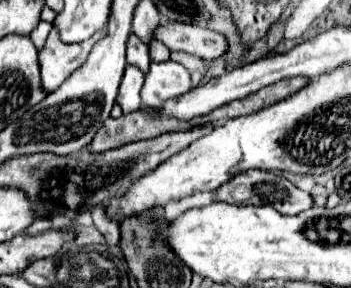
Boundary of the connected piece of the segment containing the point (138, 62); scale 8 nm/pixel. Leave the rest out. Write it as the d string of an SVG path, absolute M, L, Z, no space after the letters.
M130 35L128 39L128 63L138 67L144 75L148 73L148 65L150 65L148 47L136 35Z

